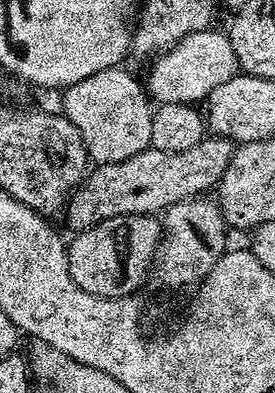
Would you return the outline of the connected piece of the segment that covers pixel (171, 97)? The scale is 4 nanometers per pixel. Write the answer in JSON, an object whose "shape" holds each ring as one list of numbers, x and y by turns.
{"shape":[[216,30,195,33,172,51,163,55,152,66,153,73,147,81,147,92,158,105,188,104,197,106,208,101,221,86,237,79,241,63,235,54,235,46,228,35,220,36]]}

